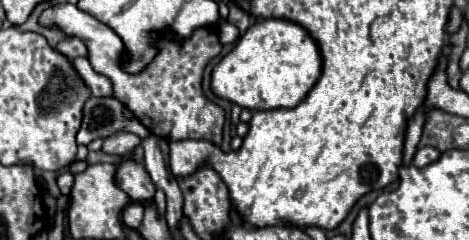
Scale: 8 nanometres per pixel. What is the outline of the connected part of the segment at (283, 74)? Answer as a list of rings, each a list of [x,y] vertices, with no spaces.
[[[260,19],[212,69],[214,95],[260,111],[296,107],[314,87],[322,73],[322,55],[310,33],[290,19]]]

